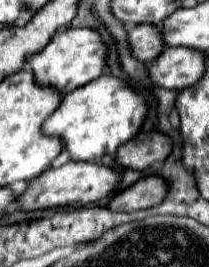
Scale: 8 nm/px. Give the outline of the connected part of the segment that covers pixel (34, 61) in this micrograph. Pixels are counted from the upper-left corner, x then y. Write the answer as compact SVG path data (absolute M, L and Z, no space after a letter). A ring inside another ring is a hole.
M69 28L65 32L57 32L51 42L39 52L27 58L27 68L33 70L39 84L51 84L63 94L97 80L107 66L107 46L97 30L91 28Z

